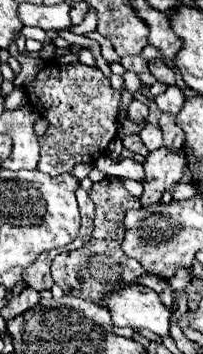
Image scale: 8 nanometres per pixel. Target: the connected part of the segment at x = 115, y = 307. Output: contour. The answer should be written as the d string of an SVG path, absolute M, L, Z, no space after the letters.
M143 285L123 287L113 291L101 303L109 309L111 321L117 327L143 327L157 335L169 335L169 309L159 301L159 295Z

